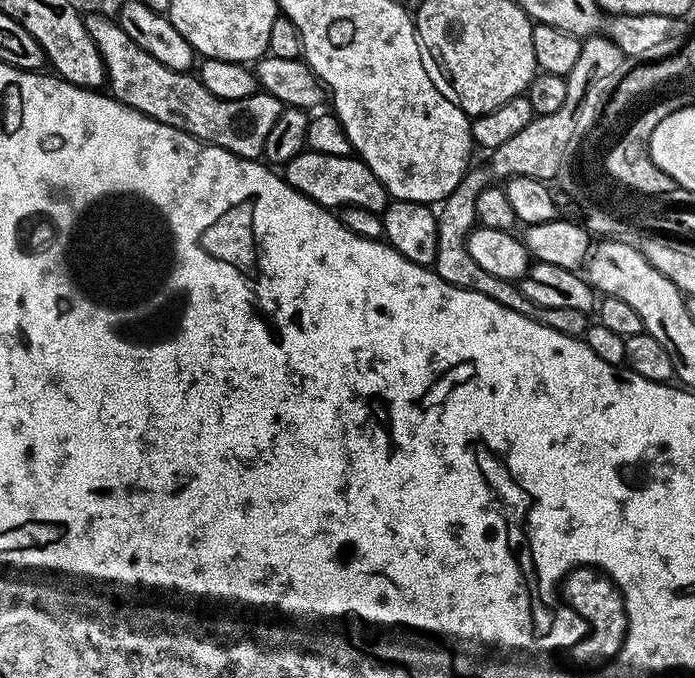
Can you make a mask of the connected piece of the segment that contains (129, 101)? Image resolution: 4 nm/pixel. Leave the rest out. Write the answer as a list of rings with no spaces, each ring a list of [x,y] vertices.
[[[100,12],[94,13],[93,16],[88,14],[84,16],[84,25],[90,38],[94,38],[94,46],[98,46],[98,50],[102,54],[102,62],[108,72],[106,84],[111,95],[116,99],[166,126],[174,126],[186,134],[195,136],[197,140],[213,144],[215,148],[225,148],[227,152],[233,152],[244,160],[261,159],[262,138],[270,130],[270,126],[274,126],[274,122],[278,122],[282,111],[282,105],[278,98],[274,98],[269,92],[263,90],[258,90],[246,98],[234,98],[233,100],[218,98],[214,94],[210,94],[210,90],[206,90],[206,86],[202,86],[202,82],[191,71],[170,70],[170,66],[162,66],[162,62],[158,62],[158,58],[150,58],[150,54],[146,54],[146,50],[142,50],[142,46],[134,46],[134,42],[130,42],[130,37],[126,34],[126,30],[122,30],[120,23],[113,17],[111,20],[110,17],[103,16]]]

